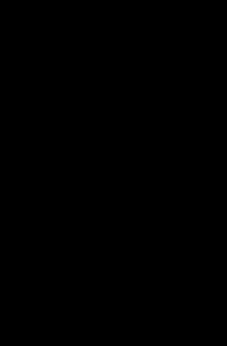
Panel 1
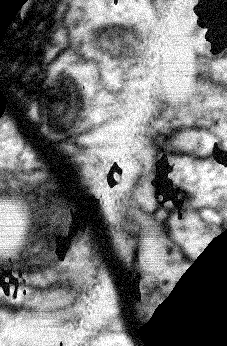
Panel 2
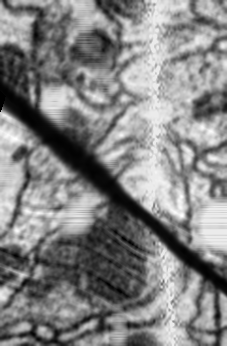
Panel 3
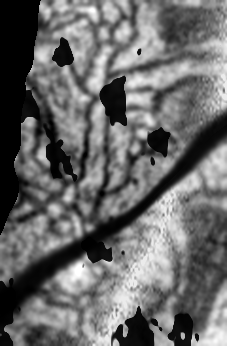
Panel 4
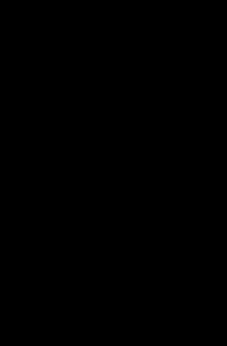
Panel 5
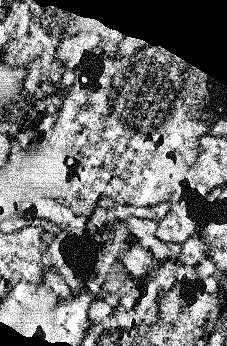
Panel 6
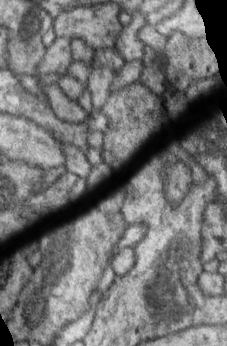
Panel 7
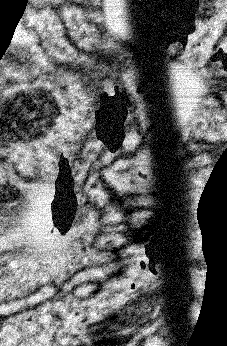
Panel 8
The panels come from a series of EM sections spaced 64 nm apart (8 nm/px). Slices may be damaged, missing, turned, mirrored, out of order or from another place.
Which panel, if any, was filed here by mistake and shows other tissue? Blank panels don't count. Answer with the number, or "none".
6

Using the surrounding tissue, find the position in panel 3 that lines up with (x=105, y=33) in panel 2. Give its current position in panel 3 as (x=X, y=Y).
(x=70, y=53)

